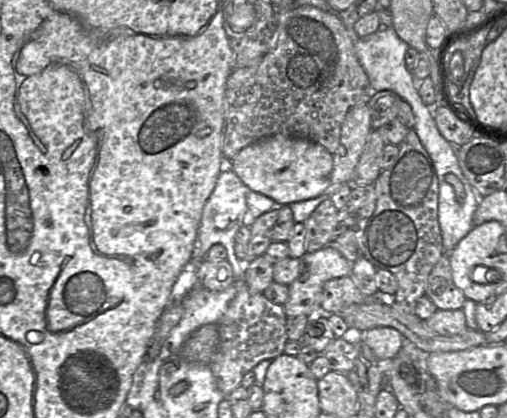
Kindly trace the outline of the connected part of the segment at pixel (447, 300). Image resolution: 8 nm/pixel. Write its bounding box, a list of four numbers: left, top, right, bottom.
[425,253,466,309]

